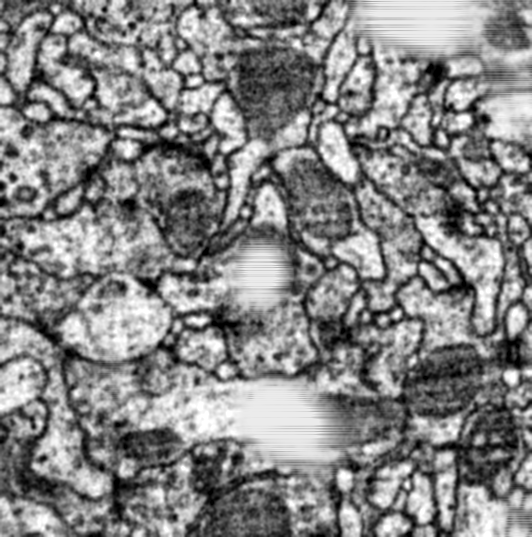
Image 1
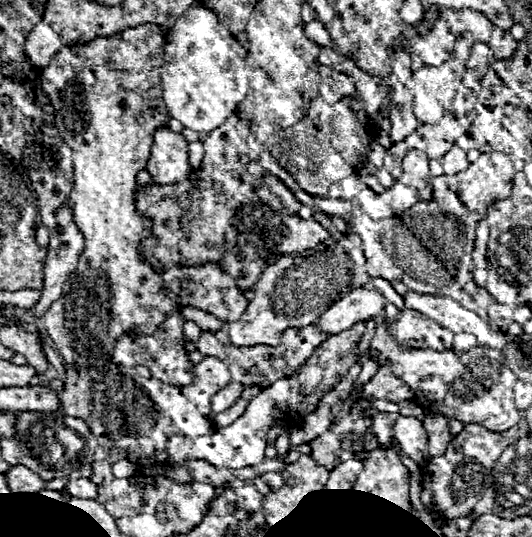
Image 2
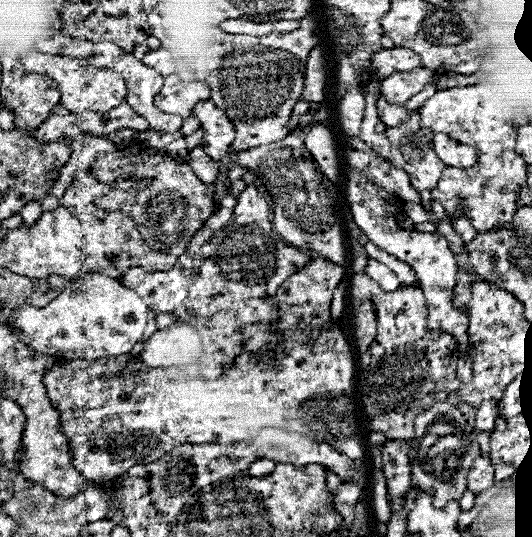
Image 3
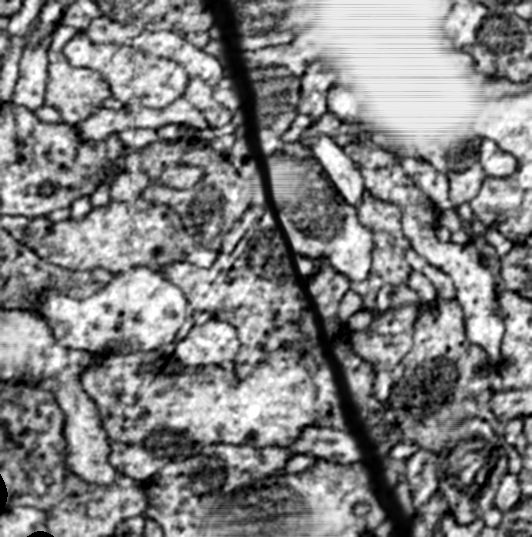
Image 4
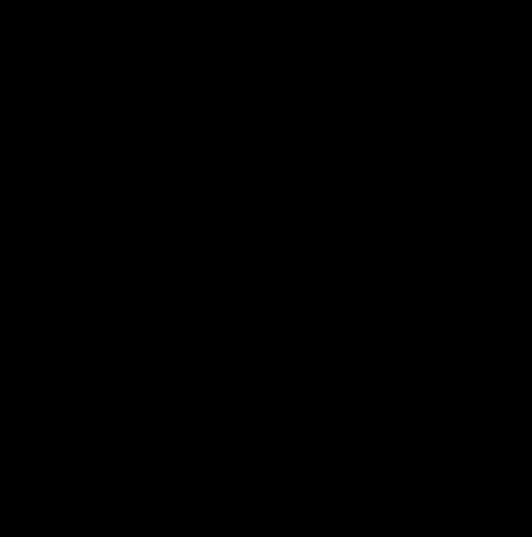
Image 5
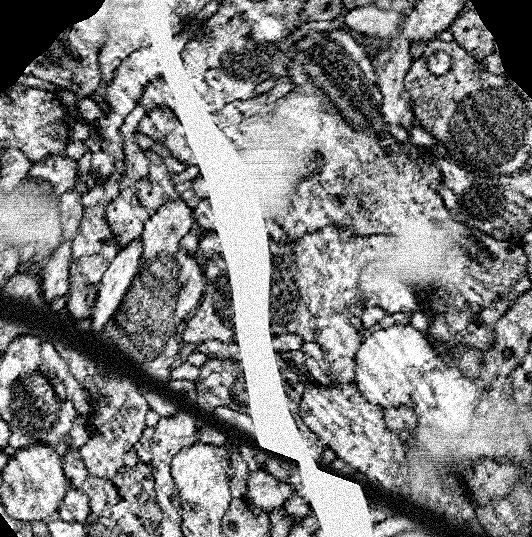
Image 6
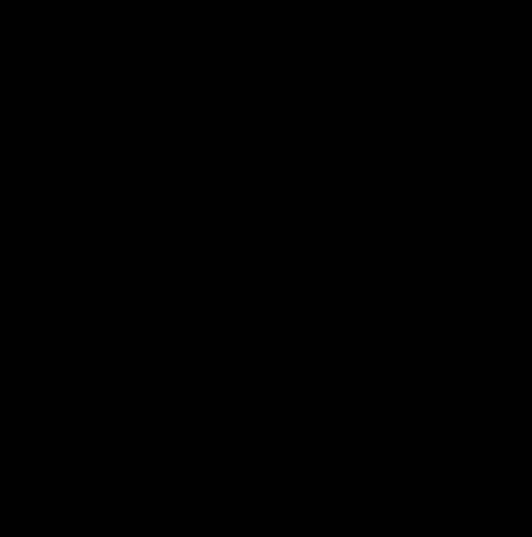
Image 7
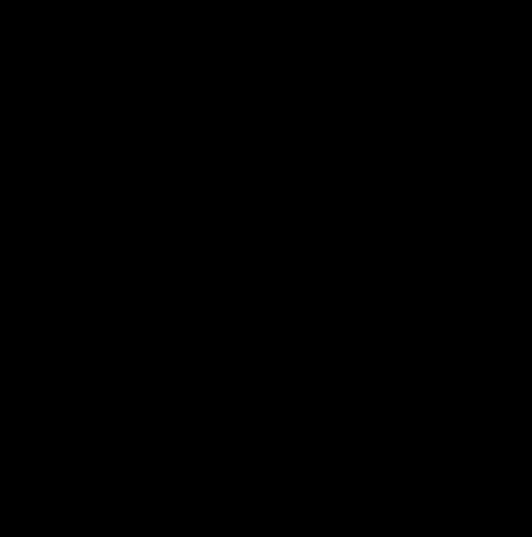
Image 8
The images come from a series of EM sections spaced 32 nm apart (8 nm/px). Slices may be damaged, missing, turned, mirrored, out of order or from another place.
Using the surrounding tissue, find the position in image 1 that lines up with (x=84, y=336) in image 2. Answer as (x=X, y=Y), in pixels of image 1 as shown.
(x=381, y=423)

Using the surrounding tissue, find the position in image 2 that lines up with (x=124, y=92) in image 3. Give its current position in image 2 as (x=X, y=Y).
(x=426, y=125)

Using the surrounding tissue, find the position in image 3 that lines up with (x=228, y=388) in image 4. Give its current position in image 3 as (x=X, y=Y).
(x=191, y=391)

